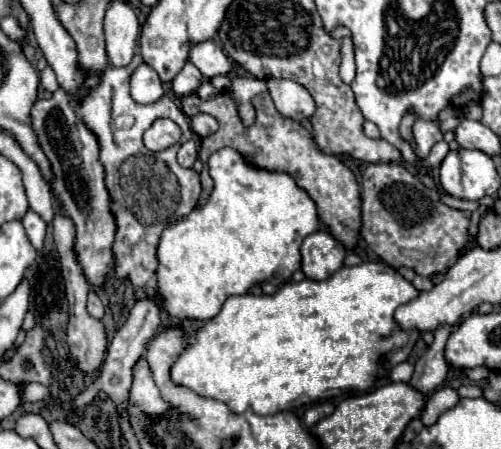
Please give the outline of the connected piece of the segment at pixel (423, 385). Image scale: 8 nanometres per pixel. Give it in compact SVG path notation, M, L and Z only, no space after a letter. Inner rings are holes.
M442 324L436 328L434 342L426 348L426 352L416 362L416 370L410 380L410 386L418 388L424 394L432 394L444 384L448 374L448 364L444 360L444 344L454 328L456 326L452 324Z

